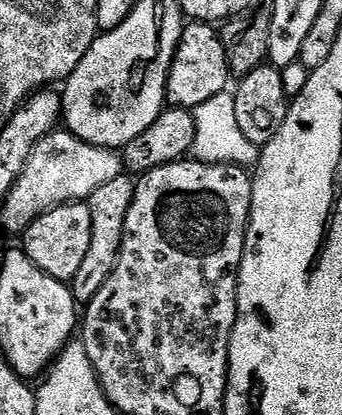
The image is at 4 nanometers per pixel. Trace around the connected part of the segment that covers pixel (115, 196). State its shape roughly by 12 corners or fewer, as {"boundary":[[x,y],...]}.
{"boundary":[[134,179],[88,197],[89,252],[71,281],[86,304],[108,280],[123,241]]}

